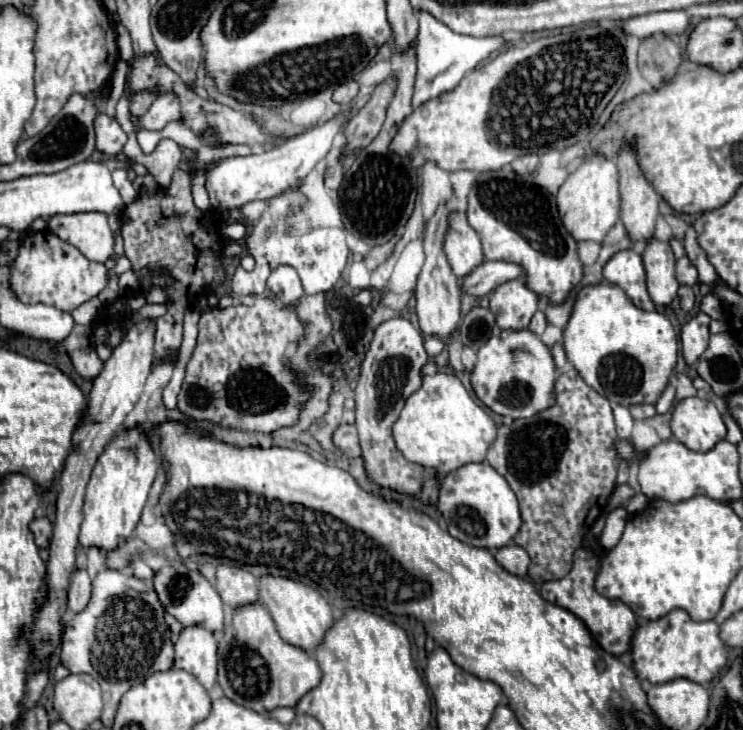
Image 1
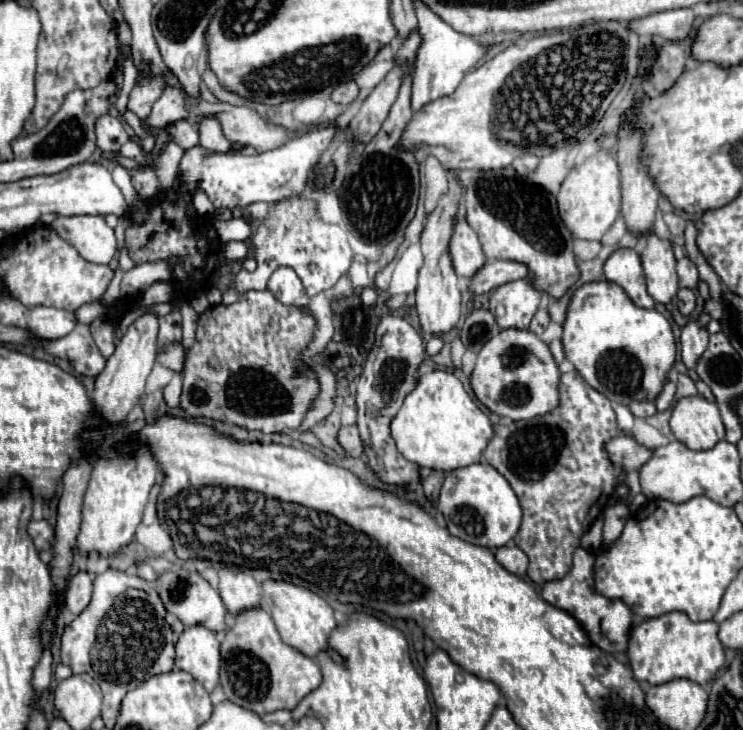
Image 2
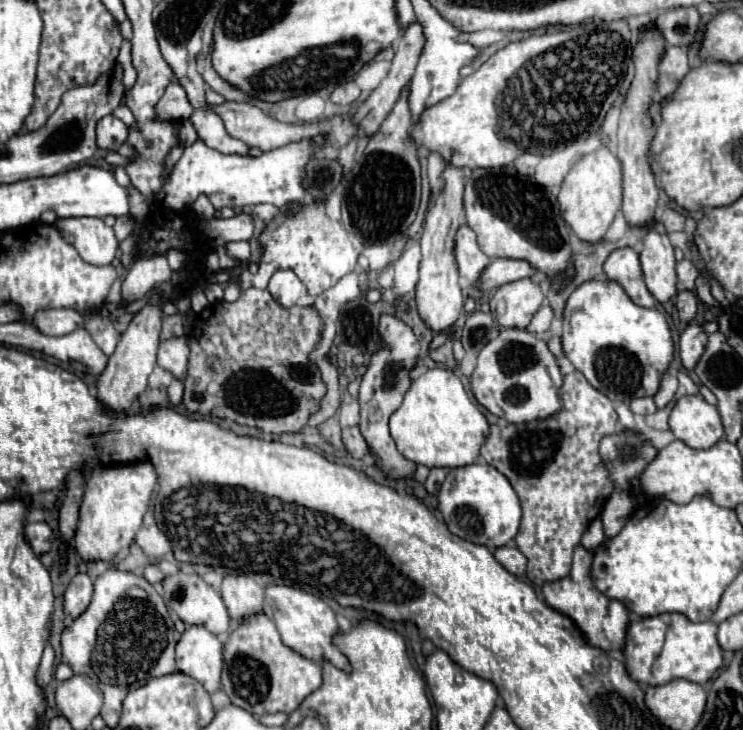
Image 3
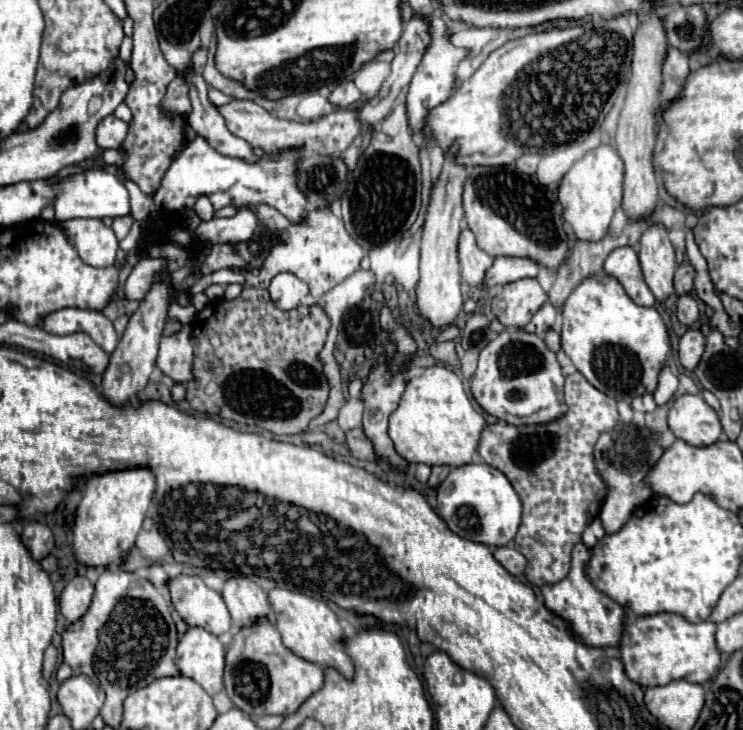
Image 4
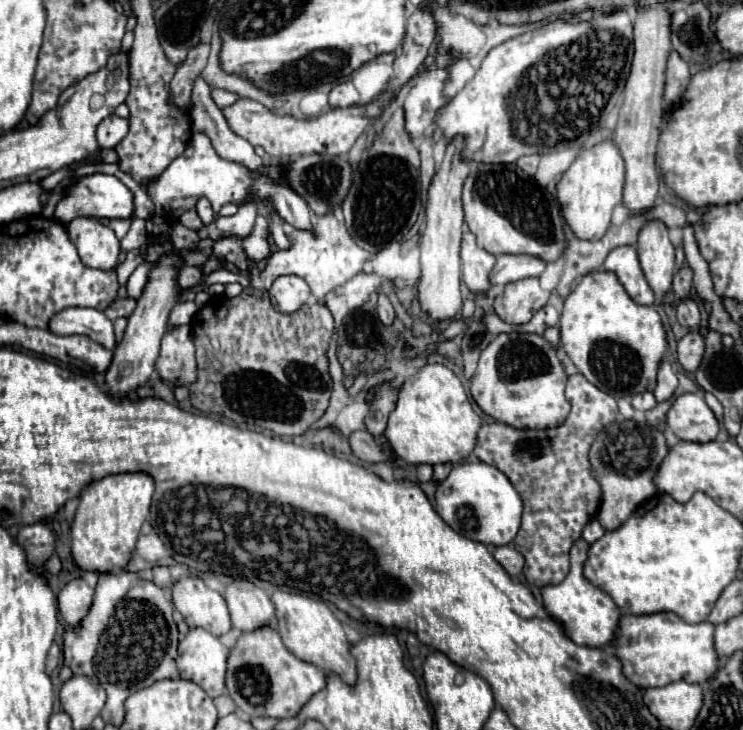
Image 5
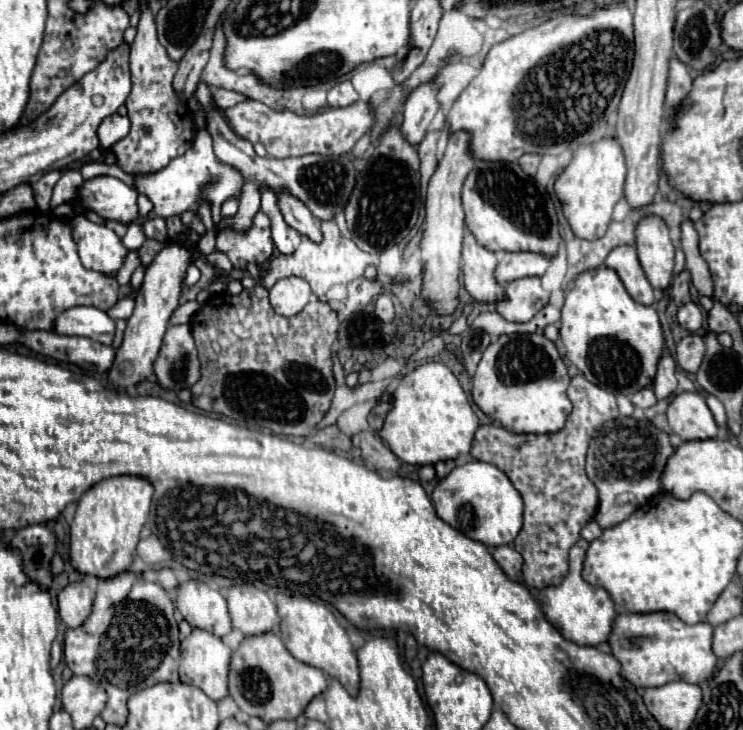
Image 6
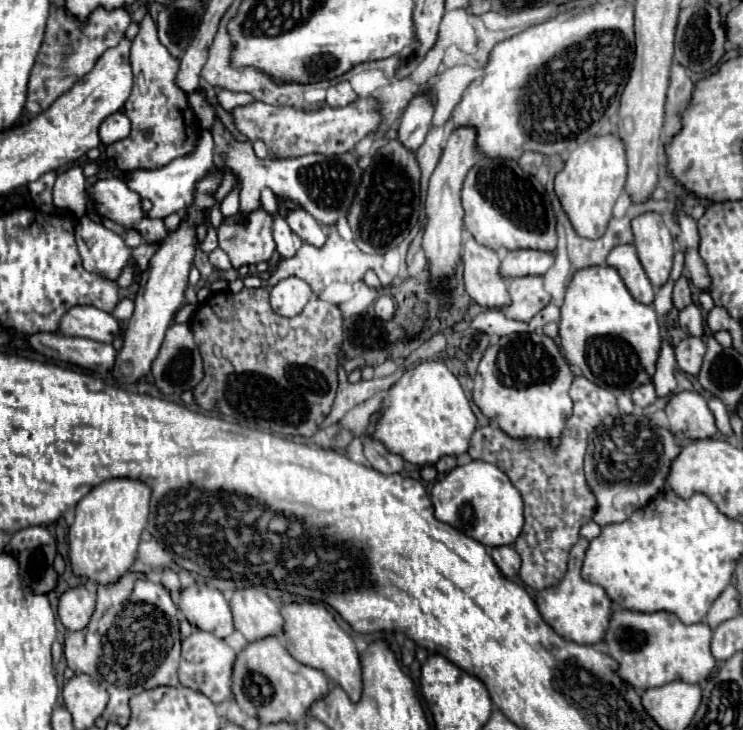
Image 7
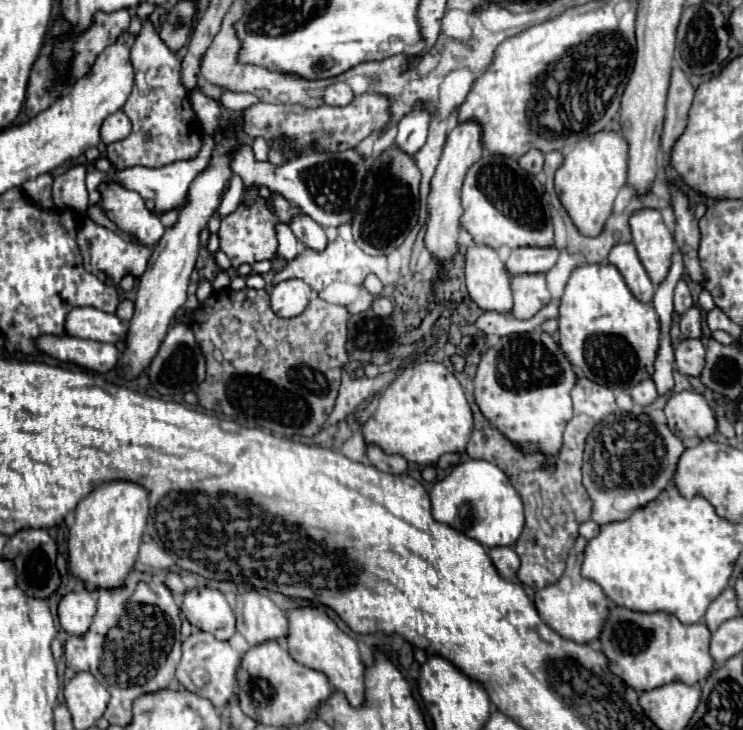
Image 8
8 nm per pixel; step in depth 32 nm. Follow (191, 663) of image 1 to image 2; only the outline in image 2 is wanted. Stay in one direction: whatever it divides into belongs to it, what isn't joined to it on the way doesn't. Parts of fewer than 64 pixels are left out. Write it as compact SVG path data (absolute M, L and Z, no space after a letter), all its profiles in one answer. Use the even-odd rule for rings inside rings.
M190 626L176 642L176 668L192 674L208 692L220 684L220 642L204 626Z

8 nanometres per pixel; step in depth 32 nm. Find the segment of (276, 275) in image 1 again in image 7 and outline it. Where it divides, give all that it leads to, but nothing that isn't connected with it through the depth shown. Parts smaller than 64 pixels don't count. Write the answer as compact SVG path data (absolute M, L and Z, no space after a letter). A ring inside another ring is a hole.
M300 278L280 280L270 290L270 304L272 310L280 316L296 316L304 310L312 296L312 288Z

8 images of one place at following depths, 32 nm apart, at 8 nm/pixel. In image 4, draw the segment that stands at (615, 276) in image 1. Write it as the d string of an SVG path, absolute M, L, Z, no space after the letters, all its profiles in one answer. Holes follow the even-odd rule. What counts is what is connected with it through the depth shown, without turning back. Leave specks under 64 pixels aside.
M622 246L610 252L604 262L604 272L614 276L626 290L626 294L640 306L654 306L656 298L648 284L638 262L638 254L632 246Z

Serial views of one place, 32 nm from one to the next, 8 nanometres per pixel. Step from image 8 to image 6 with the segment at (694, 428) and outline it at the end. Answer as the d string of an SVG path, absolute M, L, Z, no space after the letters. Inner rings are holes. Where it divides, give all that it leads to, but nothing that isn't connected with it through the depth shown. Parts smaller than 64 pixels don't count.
M682 392L672 398L666 410L670 430L682 440L708 440L718 434L718 426L706 400L698 392Z

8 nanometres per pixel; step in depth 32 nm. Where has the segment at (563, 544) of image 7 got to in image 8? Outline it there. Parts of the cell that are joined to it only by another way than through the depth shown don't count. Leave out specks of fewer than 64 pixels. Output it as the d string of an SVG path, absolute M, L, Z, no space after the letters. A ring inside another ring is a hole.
M580 378L576 382L576 388L572 390L572 400L574 400L574 416L566 426L564 448L556 460L554 470L540 468L542 456L524 456L512 442L504 440L504 436L500 436L500 432L492 426L484 430L474 430L466 448L466 454L470 458L482 458L482 460L494 462L510 478L510 484L516 488L516 492L524 502L526 524L524 524L522 536L514 544L514 550L520 558L518 580L534 590L544 588L546 584L552 584L562 576L566 556L578 538L578 526L590 520L592 502L584 492L582 472L580 472L582 450L584 450L588 432L604 416L616 410L614 392L588 378Z

